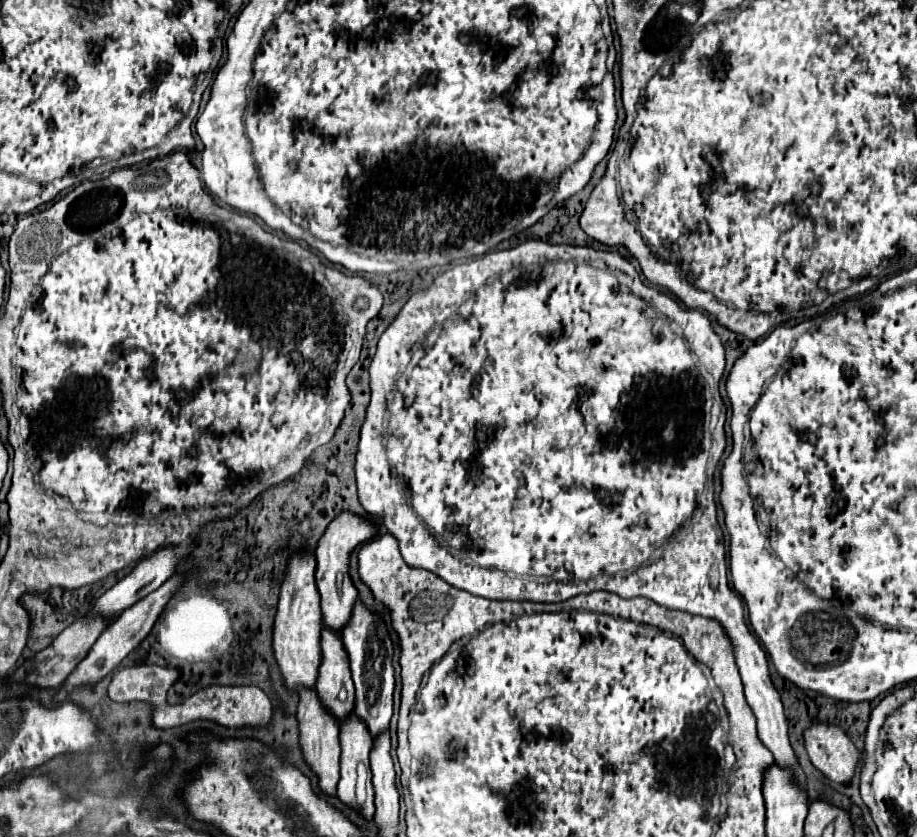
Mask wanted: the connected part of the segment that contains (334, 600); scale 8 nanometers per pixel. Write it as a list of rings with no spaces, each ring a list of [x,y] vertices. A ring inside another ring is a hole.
[[[349,512],[337,516],[337,520],[333,520],[333,524],[329,524],[329,528],[325,530],[323,538],[319,540],[317,552],[315,552],[315,560],[317,560],[317,570],[315,570],[315,584],[321,596],[321,624],[327,630],[333,632],[343,632],[343,628],[349,624],[351,616],[353,616],[353,606],[357,600],[357,590],[349,578],[349,554],[351,550],[361,544],[367,542],[369,538],[373,538],[377,532],[375,524],[369,520],[363,520],[359,516],[349,516]]]

